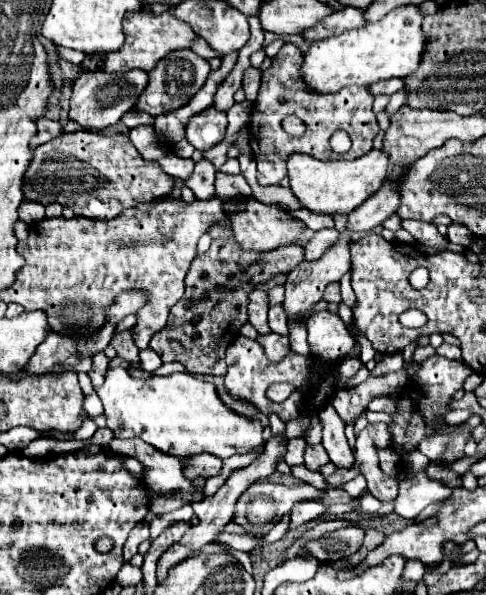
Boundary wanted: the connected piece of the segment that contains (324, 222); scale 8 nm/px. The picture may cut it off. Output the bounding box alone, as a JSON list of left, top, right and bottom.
[279,204,335,231]

